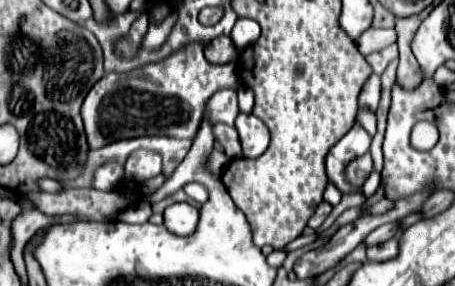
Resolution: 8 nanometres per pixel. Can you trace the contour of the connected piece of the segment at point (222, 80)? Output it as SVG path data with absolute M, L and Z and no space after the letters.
M190 42L170 54L168 58L140 66L136 70L118 74L104 74L86 94L82 104L82 118L90 148L102 148L114 140L128 140L138 136L168 136L168 138L194 138L206 102L214 92L229 86L238 88L235 63L210 64L204 58L202 44Z

